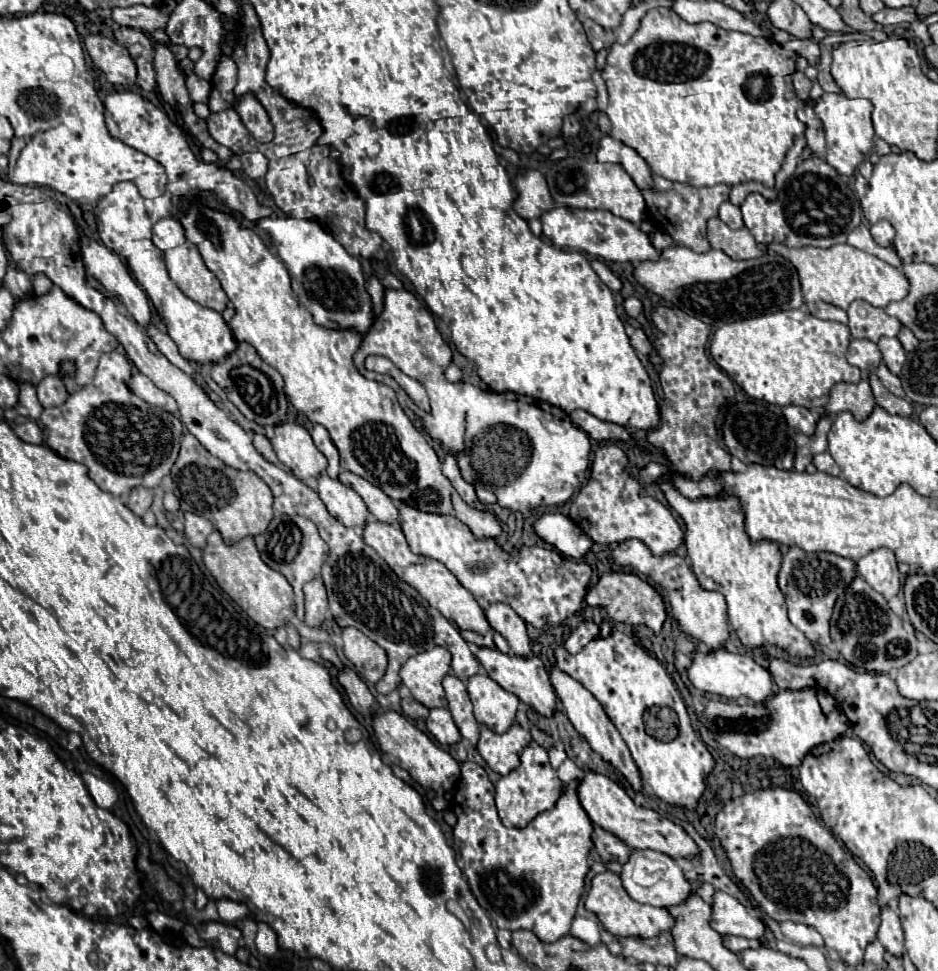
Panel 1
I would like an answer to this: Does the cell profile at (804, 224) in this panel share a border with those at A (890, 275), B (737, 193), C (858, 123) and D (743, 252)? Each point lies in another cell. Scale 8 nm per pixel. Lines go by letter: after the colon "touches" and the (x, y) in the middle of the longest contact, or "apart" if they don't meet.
A: touches (806, 245)
B: touches (758, 193)
C: touches (834, 168)
D: touches (751, 233)

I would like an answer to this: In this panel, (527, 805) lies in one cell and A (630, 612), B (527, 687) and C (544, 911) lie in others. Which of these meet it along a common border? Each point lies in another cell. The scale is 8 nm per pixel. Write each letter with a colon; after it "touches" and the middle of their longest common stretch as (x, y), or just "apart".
A: apart
B: apart
C: touches (531, 819)

